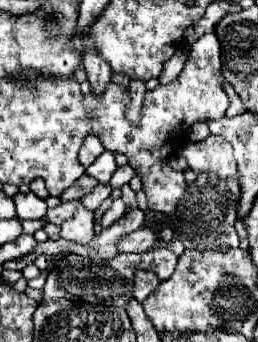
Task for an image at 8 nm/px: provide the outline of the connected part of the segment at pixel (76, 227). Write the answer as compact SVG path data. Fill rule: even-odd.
M79 206L77 212L73 214L73 218L65 220L61 224L61 238L63 240L73 240L79 244L89 244L93 238L93 212L89 212L87 208Z

